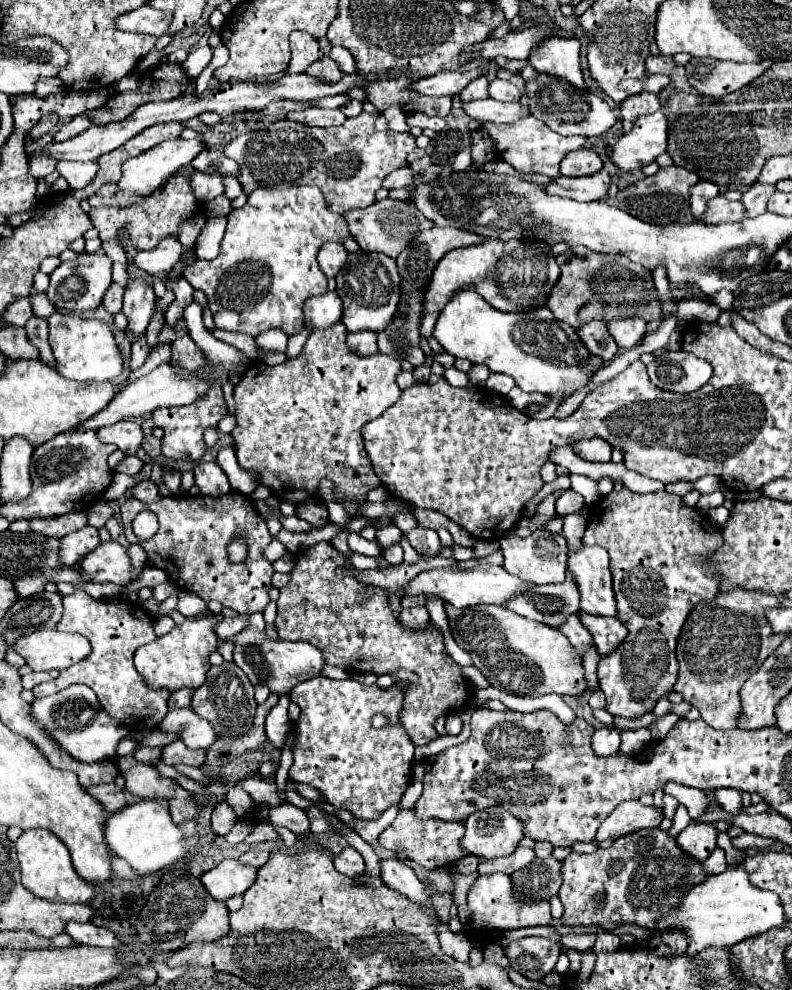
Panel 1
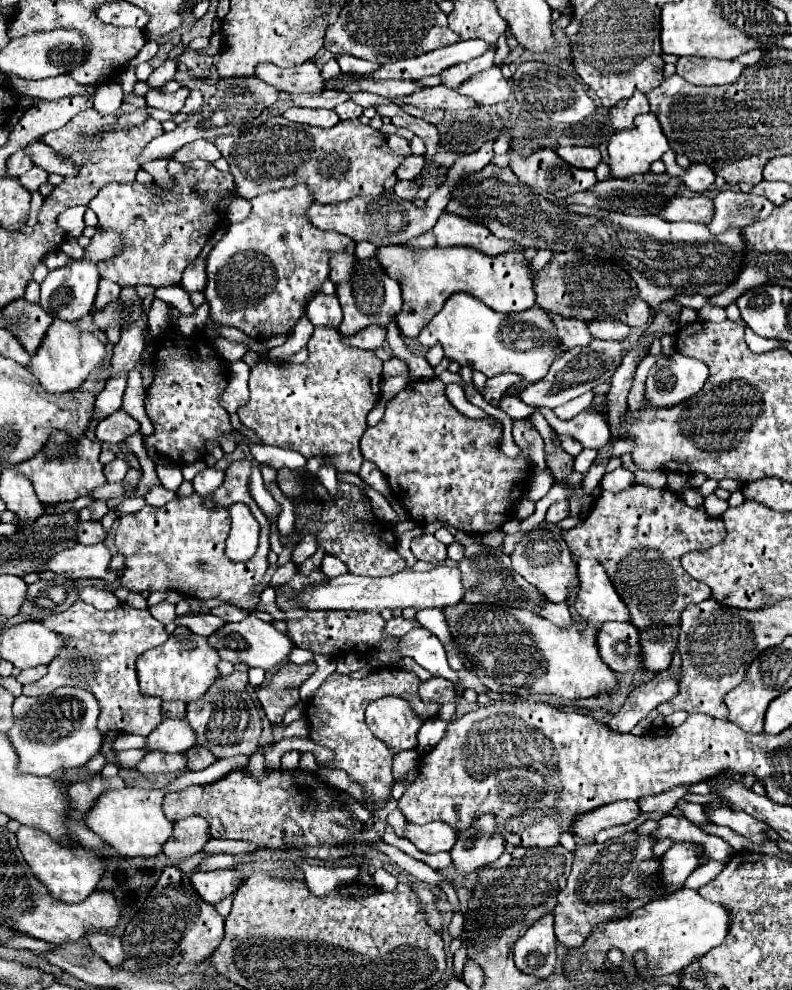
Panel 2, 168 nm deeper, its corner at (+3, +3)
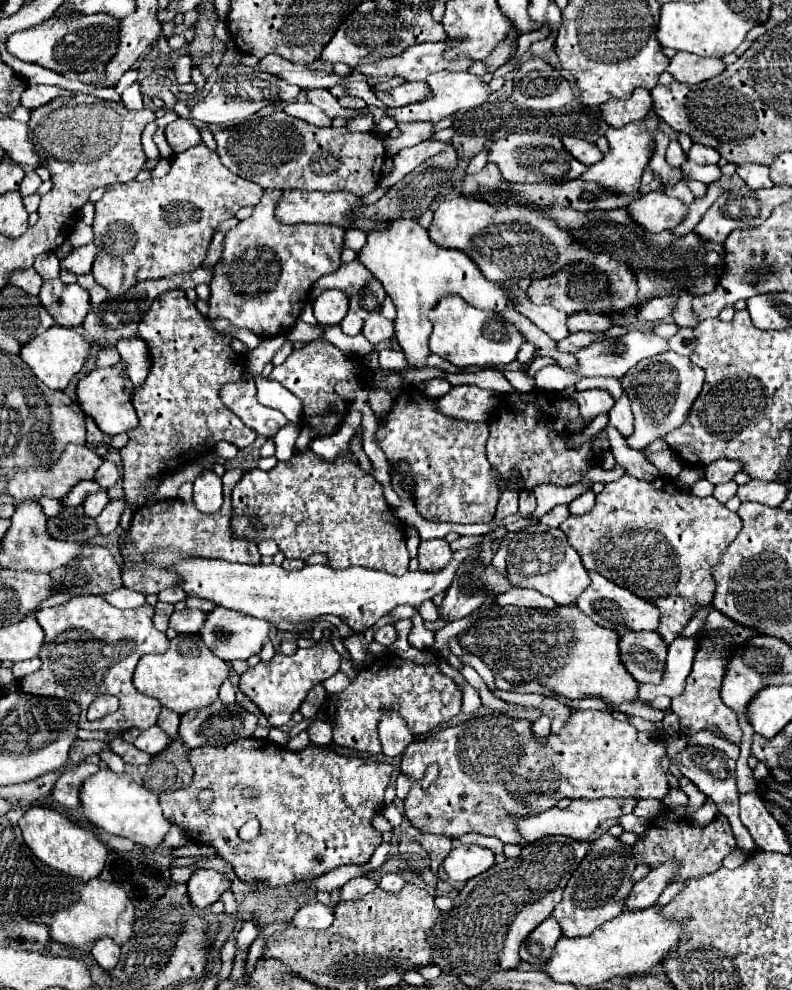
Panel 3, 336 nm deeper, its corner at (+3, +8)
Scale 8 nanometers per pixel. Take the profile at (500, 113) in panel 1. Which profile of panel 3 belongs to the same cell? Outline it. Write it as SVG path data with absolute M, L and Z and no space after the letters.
M420 81L420 83L404 83L404 85L394 87L394 89L378 91L376 97L386 107L402 107L402 105L426 101L428 97L432 97L432 91L430 91L430 85L426 81Z

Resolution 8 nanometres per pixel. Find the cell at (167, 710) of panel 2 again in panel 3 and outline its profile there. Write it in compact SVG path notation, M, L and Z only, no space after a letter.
M162 707L160 717L158 717L158 727L162 727L170 737L178 737L178 725L180 725L180 715Z

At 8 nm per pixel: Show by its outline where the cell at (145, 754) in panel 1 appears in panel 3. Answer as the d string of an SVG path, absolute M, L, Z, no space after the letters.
M158 725L142 731L138 735L138 739L134 741L134 745L140 749L140 751L146 751L150 755L158 755L160 751L164 751L168 745L172 743L170 735L166 731L162 731Z

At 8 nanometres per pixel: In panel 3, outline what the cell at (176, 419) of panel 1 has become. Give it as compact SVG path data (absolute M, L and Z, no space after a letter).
M166 291L158 295L150 307L150 311L144 315L144 319L138 325L138 337L142 337L148 345L150 357L152 357L152 367L142 383L140 389L136 389L132 397L132 405L138 413L138 427L128 431L128 445L120 449L120 457L124 463L124 491L126 499L136 507L142 507L146 499L154 493L158 483L152 483L150 487L142 487L142 483L148 477L162 477L166 473L172 473L192 461L202 459L204 455L210 453L210 449L220 443L228 441L236 447L248 447L254 439L256 433L246 427L230 409L226 409L218 397L218 389L226 383L232 381L234 377L242 377L244 373L244 357L234 353L230 349L230 335L222 335L214 331L204 315L198 313L196 305L188 301L184 291Z

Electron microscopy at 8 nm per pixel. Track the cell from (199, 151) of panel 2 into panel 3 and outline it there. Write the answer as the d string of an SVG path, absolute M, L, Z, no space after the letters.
M178 119L176 123L166 127L166 141L176 155L202 143L200 129L194 123L188 123L186 119Z

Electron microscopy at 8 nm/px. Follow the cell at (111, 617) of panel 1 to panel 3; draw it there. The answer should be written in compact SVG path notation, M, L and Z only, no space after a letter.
M80 595L64 605L36 611L36 619L46 633L40 651L42 669L20 679L22 691L42 697L74 699L82 709L86 709L96 695L116 695L120 699L116 713L98 721L88 721L86 715L80 715L80 729L144 731L152 727L162 705L158 699L142 695L132 683L134 669L144 653L164 653L168 649L168 637L154 627L152 617L154 607L148 603L136 609L118 609L100 595Z

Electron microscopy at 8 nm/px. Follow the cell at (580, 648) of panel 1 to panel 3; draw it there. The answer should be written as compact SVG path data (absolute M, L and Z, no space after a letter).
M510 589L502 595L498 595L498 605L520 605L520 607L532 607L532 609L554 609L556 603L544 597L542 593L534 589Z

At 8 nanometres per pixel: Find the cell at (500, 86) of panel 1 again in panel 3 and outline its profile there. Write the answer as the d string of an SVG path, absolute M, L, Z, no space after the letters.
M438 71L432 73L426 83L432 89L432 97L426 101L420 101L418 105L406 105L402 109L386 109L388 115L392 115L396 121L430 121L436 123L456 111L468 111L472 107L480 107L482 103L486 103L488 95L490 95L490 85L486 81L482 81L482 77L470 73L470 71L462 71L462 73L454 73L454 71Z

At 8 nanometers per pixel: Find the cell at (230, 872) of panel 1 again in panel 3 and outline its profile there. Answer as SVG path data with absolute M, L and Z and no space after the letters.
M196 869L186 885L188 885L190 901L194 901L198 909L204 909L214 901L218 901L220 895L230 889L230 879L222 871Z

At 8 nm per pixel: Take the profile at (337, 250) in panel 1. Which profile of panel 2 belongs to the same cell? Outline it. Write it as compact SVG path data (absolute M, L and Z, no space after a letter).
M340 252L340 254L334 254L330 258L330 280L338 286L342 282L346 282L346 278L350 278L350 274L354 272L354 262L356 258L346 254L346 252Z

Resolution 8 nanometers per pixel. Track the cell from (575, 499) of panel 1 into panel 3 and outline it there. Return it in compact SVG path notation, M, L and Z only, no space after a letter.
M556 505L552 511L548 511L544 517L540 517L540 523L542 525L548 525L548 527L560 527L560 523L564 519L568 519L568 505Z

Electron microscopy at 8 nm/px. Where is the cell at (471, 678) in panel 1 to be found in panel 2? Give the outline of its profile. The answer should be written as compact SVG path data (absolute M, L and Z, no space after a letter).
M402 616L400 618L390 618L388 622L386 622L386 626L384 626L384 632L386 632L386 636L390 636L390 638L402 638L404 634L408 634L412 628L416 628L416 626L420 626L416 620L404 620Z

